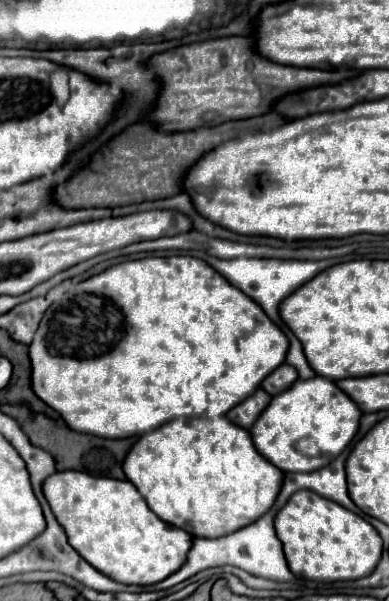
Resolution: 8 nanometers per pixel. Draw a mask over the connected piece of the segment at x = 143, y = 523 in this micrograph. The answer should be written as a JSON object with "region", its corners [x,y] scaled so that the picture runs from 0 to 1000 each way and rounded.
{"region":[[[195,782],[139,785],[108,805],[113,829],[123,832],[134,855],[144,859],[149,872],[159,875],[175,905],[252,952],[293,962],[314,972],[401,972],[447,948],[468,942],[468,925],[478,925],[478,912],[488,912],[488,889],[416,869],[355,822],[344,805],[329,799],[293,799],[293,795],[247,795]]]}

